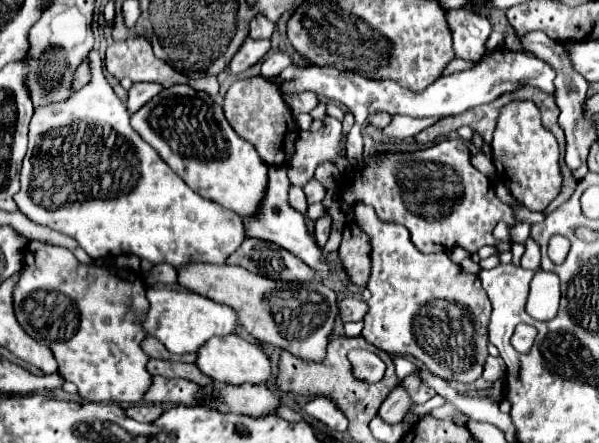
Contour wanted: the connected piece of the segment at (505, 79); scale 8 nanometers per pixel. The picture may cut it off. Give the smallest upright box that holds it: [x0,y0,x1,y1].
[265,49,555,166]

